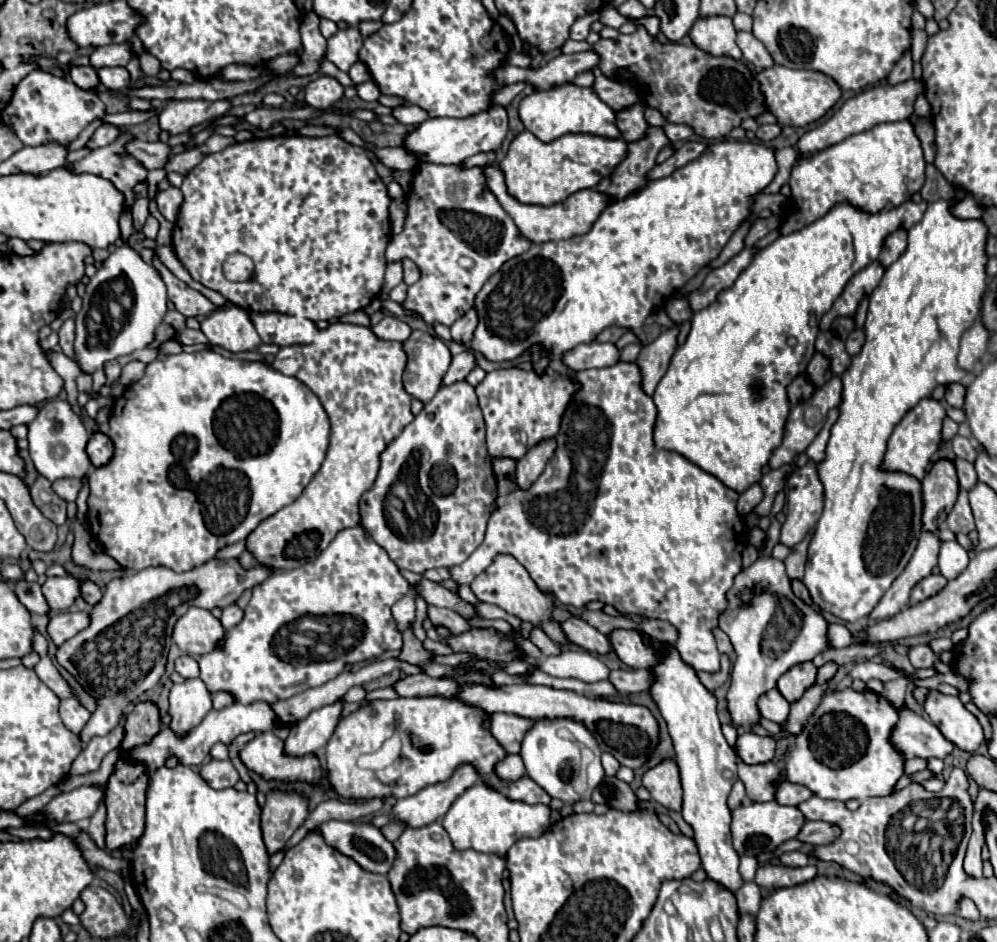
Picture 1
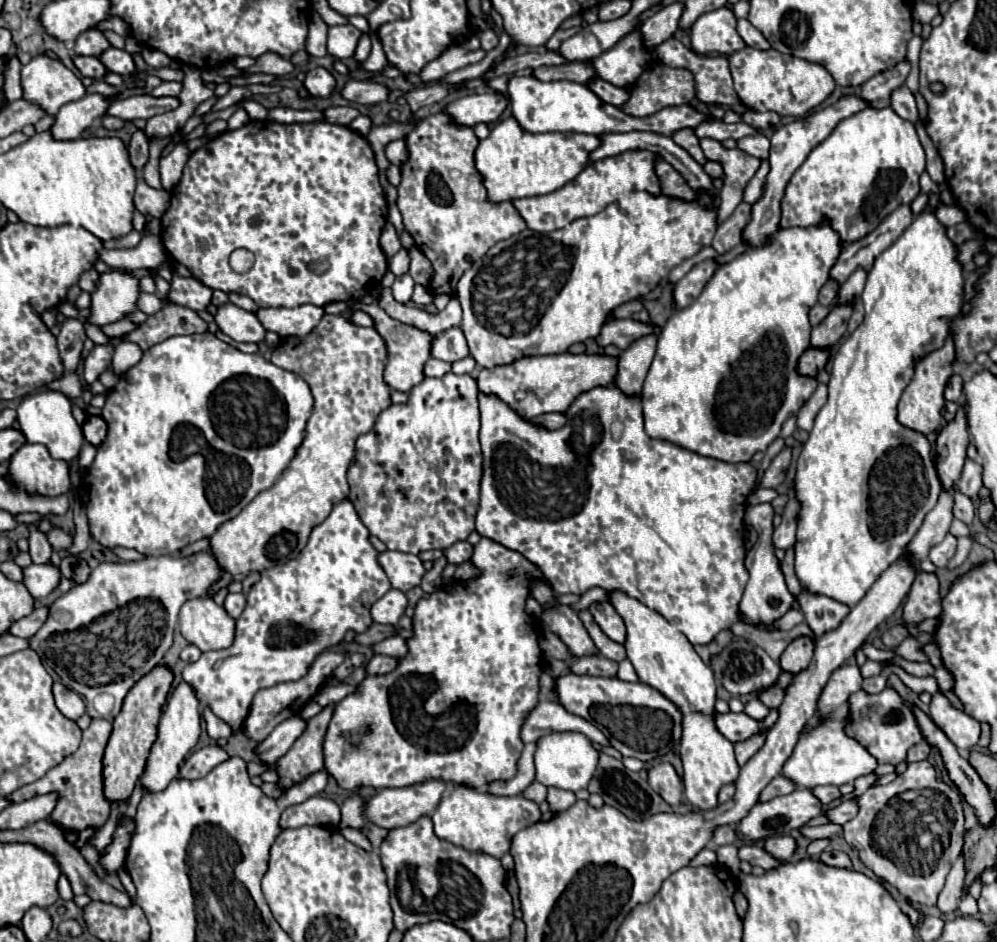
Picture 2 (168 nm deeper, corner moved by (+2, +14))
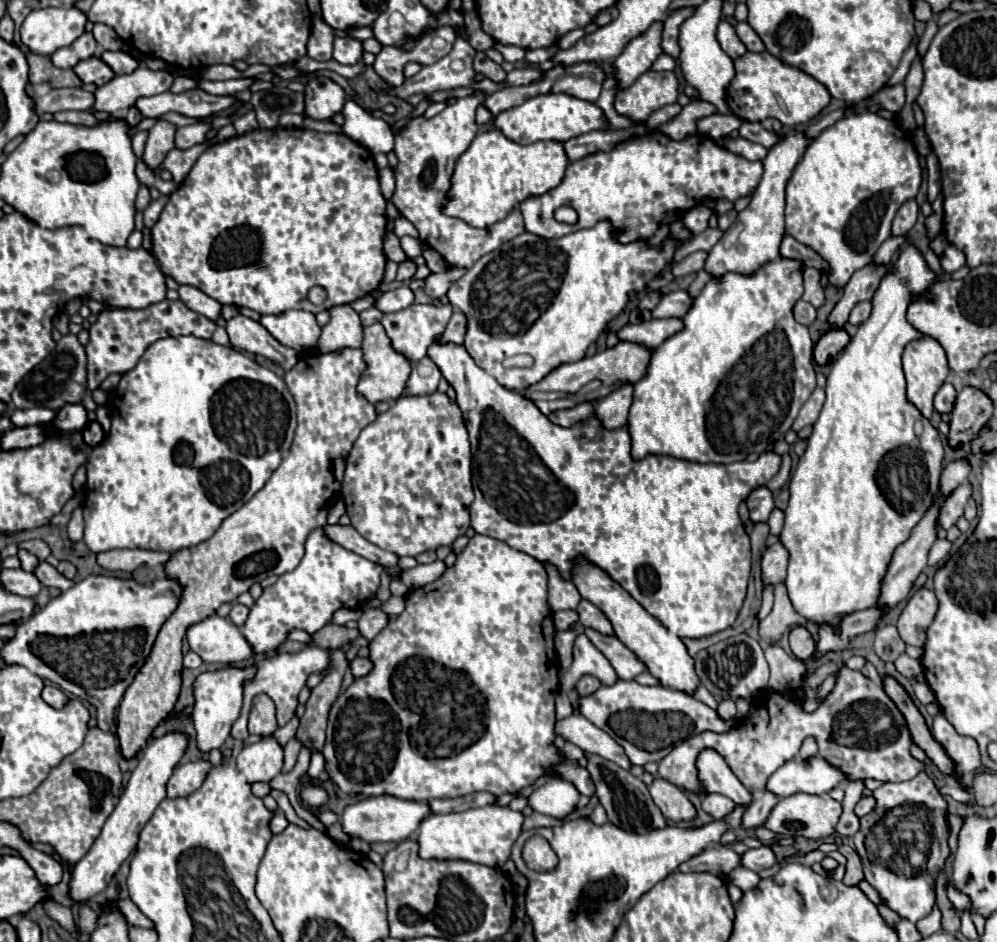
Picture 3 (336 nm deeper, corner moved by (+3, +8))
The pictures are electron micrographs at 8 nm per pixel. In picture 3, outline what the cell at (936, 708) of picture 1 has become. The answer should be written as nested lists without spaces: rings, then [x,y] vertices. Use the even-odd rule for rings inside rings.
[[[937,714],[933,720],[933,738],[943,746],[947,756],[953,760],[957,778],[975,774],[981,768],[977,742],[969,736],[957,734],[943,714]]]

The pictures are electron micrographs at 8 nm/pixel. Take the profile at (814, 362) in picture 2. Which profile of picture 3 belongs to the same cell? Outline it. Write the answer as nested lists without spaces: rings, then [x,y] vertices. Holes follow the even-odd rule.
[[[831,328],[829,332],[825,332],[817,346],[815,346],[815,360],[823,366],[823,364],[829,364],[831,356],[833,354],[839,354],[847,344],[849,344],[851,336],[847,334],[845,328]]]

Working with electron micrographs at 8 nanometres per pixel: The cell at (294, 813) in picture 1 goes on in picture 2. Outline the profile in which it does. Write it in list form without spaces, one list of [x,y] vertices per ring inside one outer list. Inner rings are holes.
[[[326,706],[320,714],[308,720],[304,734],[292,744],[292,748],[274,764],[278,774],[278,788],[288,790],[304,782],[310,774],[320,772],[322,764],[322,742],[332,718],[334,706]]]

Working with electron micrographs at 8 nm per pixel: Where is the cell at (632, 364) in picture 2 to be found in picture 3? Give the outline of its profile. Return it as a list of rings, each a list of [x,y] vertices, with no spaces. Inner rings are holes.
[[[625,384],[621,388],[617,388],[615,392],[611,392],[609,396],[601,398],[597,402],[595,414],[597,414],[597,420],[603,424],[603,428],[607,428],[607,430],[623,428],[627,424],[631,400],[633,400],[633,386],[631,384]]]

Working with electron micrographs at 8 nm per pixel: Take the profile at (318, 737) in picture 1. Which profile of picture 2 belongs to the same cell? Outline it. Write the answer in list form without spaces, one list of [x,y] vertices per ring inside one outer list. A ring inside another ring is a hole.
[[[292,716],[286,722],[280,722],[272,730],[272,734],[258,744],[256,754],[260,756],[262,762],[274,764],[282,754],[286,754],[286,750],[290,750],[290,746],[302,736],[304,730],[306,730],[306,720],[300,716]]]

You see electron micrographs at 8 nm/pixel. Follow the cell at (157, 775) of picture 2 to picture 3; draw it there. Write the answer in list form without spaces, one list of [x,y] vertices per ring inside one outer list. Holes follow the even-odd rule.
[[[167,734],[163,738],[151,740],[145,750],[143,758],[139,760],[137,768],[133,770],[125,792],[121,794],[119,804],[115,806],[113,814],[107,818],[99,838],[93,842],[91,850],[73,866],[71,880],[69,880],[69,898],[75,902],[87,902],[91,896],[105,890],[105,886],[113,880],[125,858],[131,854],[131,850],[137,846],[141,828],[147,824],[147,820],[153,816],[157,804],[165,798],[165,786],[167,780],[177,766],[177,762],[183,756],[183,750],[187,746],[187,736],[183,734]]]

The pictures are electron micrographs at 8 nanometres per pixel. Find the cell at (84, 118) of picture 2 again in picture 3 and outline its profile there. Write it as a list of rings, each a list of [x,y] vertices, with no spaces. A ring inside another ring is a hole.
[[[141,64],[135,72],[115,76],[109,84],[97,88],[95,92],[95,108],[101,112],[115,114],[123,108],[135,104],[141,96],[163,94],[171,88],[173,76],[167,70],[149,70]]]

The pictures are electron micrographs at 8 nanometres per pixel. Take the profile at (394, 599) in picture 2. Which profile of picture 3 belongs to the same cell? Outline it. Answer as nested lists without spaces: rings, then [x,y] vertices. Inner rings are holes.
[[[367,608],[363,610],[361,618],[359,618],[359,634],[367,640],[373,640],[373,636],[377,636],[381,632],[381,628],[385,628],[387,624],[387,614],[377,610],[377,608]]]

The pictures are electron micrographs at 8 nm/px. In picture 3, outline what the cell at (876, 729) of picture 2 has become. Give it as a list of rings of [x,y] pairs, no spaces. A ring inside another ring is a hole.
[[[843,666],[837,672],[833,690],[827,694],[825,702],[815,712],[805,712],[803,702],[797,700],[791,690],[765,690],[753,700],[747,716],[739,720],[729,732],[701,732],[675,746],[659,762],[657,776],[669,780],[681,790],[705,796],[705,792],[701,790],[695,760],[701,750],[711,748],[725,758],[727,766],[745,784],[745,788],[757,794],[765,790],[767,778],[799,752],[807,736],[813,736],[817,740],[821,758],[827,760],[831,766],[839,768],[845,774],[847,782],[867,778],[881,782],[903,782],[915,778],[919,772],[925,770],[925,764],[911,756],[909,728],[905,724],[903,714],[885,694],[883,686],[865,678],[861,672]]]

